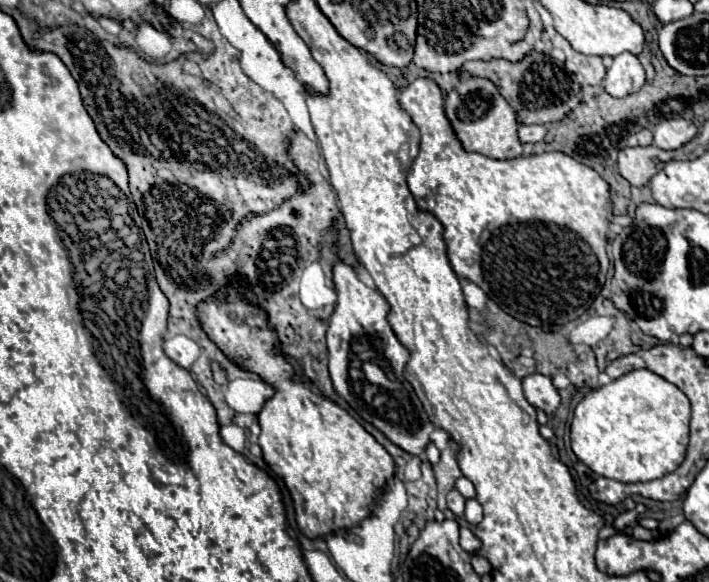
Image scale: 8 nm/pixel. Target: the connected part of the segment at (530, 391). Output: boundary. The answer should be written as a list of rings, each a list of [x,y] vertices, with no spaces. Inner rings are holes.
[[[529,374],[523,378],[523,392],[525,398],[535,406],[545,410],[547,414],[553,414],[559,406],[559,394],[553,386],[549,376],[543,374]]]

